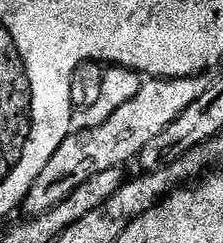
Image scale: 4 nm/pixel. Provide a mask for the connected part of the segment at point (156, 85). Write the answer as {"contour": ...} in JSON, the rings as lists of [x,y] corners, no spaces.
{"contour":[[[202,77],[147,78],[140,93],[136,93],[132,101],[120,105],[120,109],[116,109],[116,113],[112,113],[112,117],[108,117],[104,125],[96,125],[96,129],[84,129],[67,135],[60,149],[52,153],[52,161],[44,165],[40,177],[36,177],[32,189],[26,195],[25,214],[30,217],[42,215],[48,209],[60,205],[64,197],[80,189],[80,185],[96,177],[96,173],[104,173],[104,169],[122,167],[129,159],[130,162],[137,160],[144,145],[148,145],[148,141],[152,141],[152,137],[158,136],[163,129],[168,129],[168,125],[172,125],[172,121],[176,121],[176,117],[180,117],[180,113],[184,113],[184,109],[188,109],[188,105],[192,105],[196,97],[200,97],[200,93],[204,93],[206,84],[207,80]]]}

